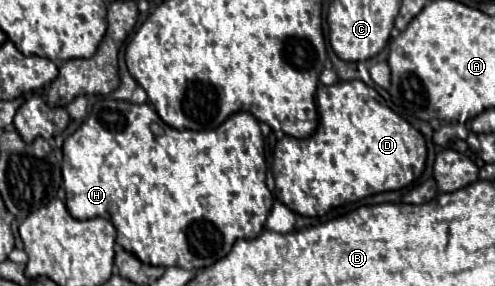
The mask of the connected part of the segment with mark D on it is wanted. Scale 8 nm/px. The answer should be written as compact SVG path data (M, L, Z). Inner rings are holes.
M338 81L334 85L320 85L316 93L320 125L314 135L306 139L284 137L274 147L274 195L290 211L306 217L320 217L334 207L356 203L368 195L382 191L398 191L414 183L426 167L426 139L400 115L396 115L386 101L364 81Z

